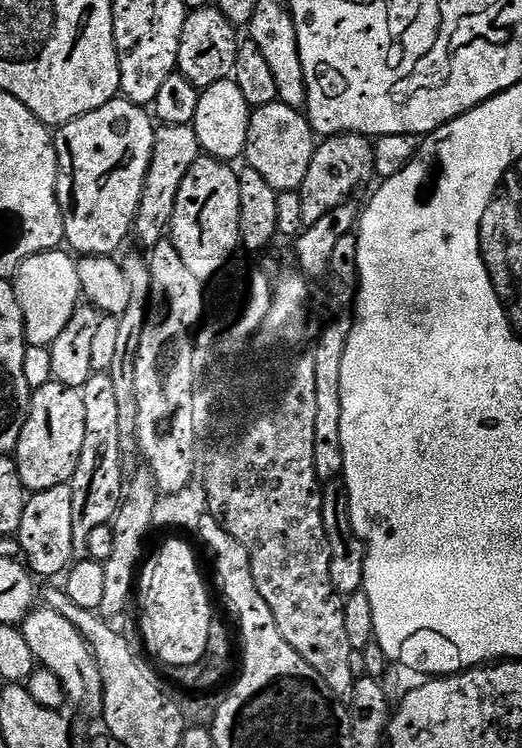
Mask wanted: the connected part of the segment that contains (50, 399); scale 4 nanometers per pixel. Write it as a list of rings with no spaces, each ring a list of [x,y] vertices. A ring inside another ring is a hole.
[[[59,382],[44,384],[32,393],[32,407],[14,453],[18,474],[29,493],[67,485],[80,462],[86,442],[86,402],[83,391]]]

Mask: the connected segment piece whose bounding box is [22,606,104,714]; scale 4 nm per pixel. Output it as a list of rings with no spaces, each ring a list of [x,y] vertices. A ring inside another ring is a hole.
[[[37,606],[24,619],[22,625],[26,634],[26,642],[30,642],[30,650],[34,650],[37,661],[43,667],[54,670],[58,678],[62,678],[62,686],[66,690],[69,701],[88,712],[103,713],[104,710],[104,683],[100,667],[96,665],[96,656],[83,634],[62,614],[47,606]]]

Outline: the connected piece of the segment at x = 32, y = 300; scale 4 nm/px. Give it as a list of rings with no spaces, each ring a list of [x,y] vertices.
[[[64,250],[31,256],[22,262],[14,283],[24,310],[24,333],[29,345],[48,348],[66,330],[82,304],[76,260]]]

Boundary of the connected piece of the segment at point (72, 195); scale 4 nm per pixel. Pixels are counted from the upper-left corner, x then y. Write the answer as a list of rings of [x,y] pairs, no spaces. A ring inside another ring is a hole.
[[[117,98],[74,122],[62,125],[55,133],[56,157],[60,167],[56,193],[60,207],[66,210],[64,239],[73,253],[80,256],[115,257],[116,251],[127,242],[128,236],[130,240],[133,235],[156,142],[157,125],[153,117],[149,113],[148,117],[144,112],[147,111],[141,105]]]

